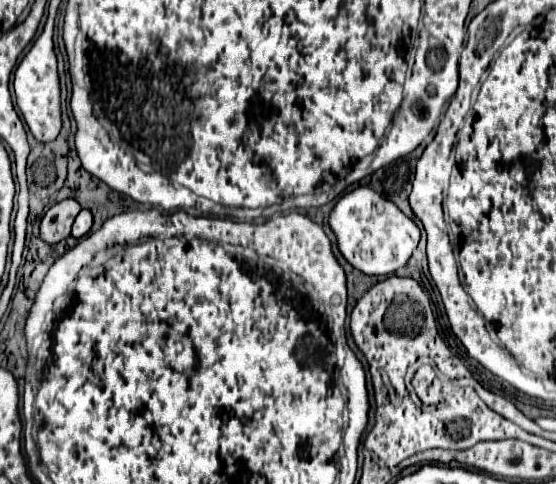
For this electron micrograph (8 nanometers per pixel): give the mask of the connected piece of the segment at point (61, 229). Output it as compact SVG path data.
M65 198L51 206L47 214L41 218L41 236L45 242L59 242L71 234L71 226L75 216L81 212L79 202L75 198Z

